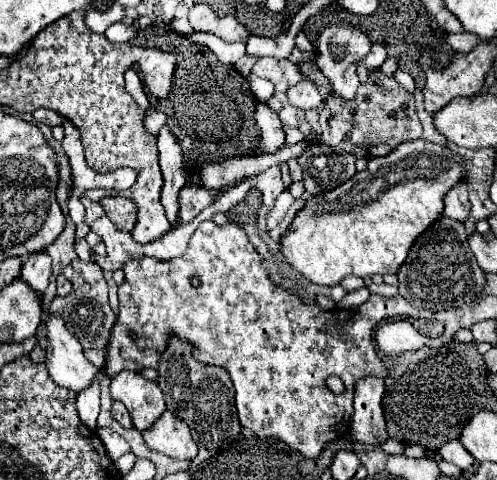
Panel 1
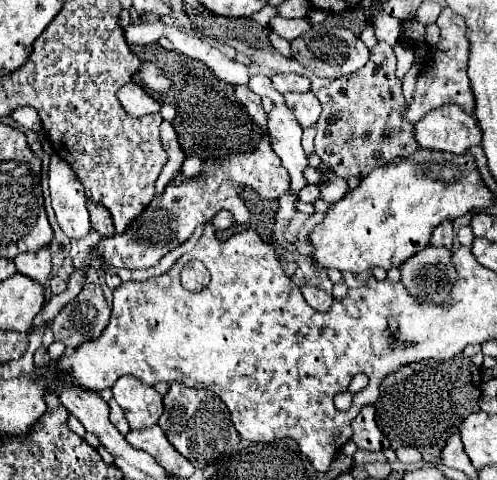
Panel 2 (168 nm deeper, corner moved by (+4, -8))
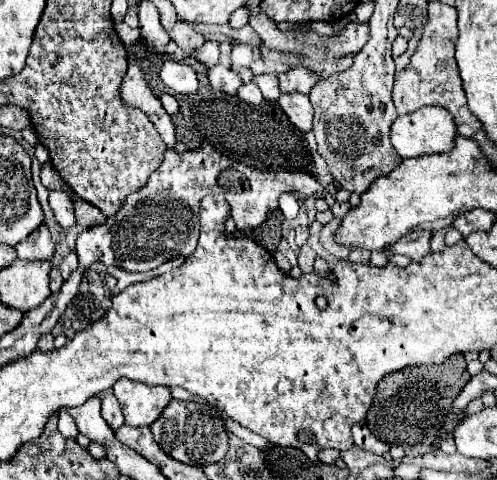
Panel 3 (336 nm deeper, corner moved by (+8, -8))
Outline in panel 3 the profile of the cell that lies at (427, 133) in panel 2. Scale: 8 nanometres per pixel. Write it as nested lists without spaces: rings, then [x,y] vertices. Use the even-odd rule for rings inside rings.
[[[424,106],[412,114],[398,116],[392,124],[390,140],[396,152],[402,158],[416,158],[424,154],[440,154],[440,152],[450,152],[452,144],[456,138],[456,122],[452,114],[440,106]]]

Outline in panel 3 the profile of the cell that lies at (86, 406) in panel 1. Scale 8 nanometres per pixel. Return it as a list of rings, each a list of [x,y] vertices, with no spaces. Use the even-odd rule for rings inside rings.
[[[60,410],[58,416],[60,416],[60,420],[58,420],[58,428],[60,428],[60,432],[62,432],[66,438],[72,438],[72,440],[74,440],[74,438],[78,436],[76,422],[72,420],[72,416],[70,416],[66,410]]]

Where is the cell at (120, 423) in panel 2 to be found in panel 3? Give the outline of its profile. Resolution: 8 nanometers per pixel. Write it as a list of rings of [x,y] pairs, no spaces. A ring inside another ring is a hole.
[[[106,394],[102,398],[102,416],[112,426],[112,430],[116,430],[116,428],[120,428],[124,424],[124,416],[122,416],[120,404],[118,404],[114,394]]]

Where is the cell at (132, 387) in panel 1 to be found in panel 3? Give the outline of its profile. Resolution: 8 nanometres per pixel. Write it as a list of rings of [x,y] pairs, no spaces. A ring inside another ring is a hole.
[[[120,378],[112,390],[128,426],[150,426],[172,400],[166,386],[148,386],[128,378]]]

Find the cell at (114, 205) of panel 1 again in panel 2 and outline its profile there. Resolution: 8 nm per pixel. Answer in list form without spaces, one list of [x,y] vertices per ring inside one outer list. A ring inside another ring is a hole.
[[[88,202],[88,212],[90,212],[92,228],[98,231],[102,237],[112,237],[116,234],[114,224],[112,224],[112,216],[102,204]]]

